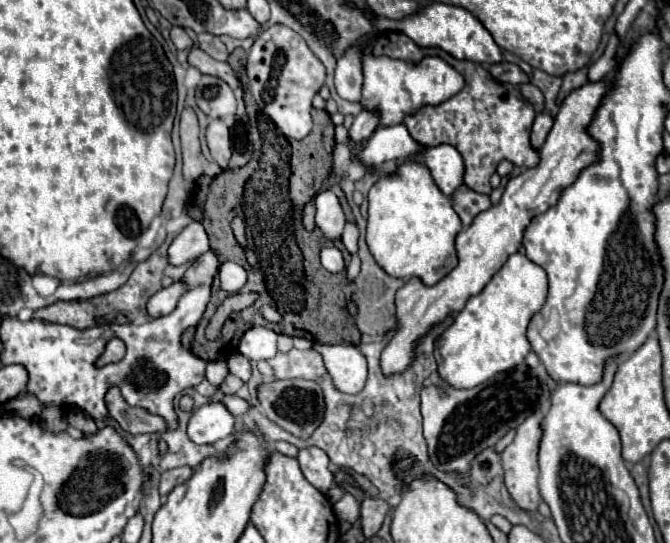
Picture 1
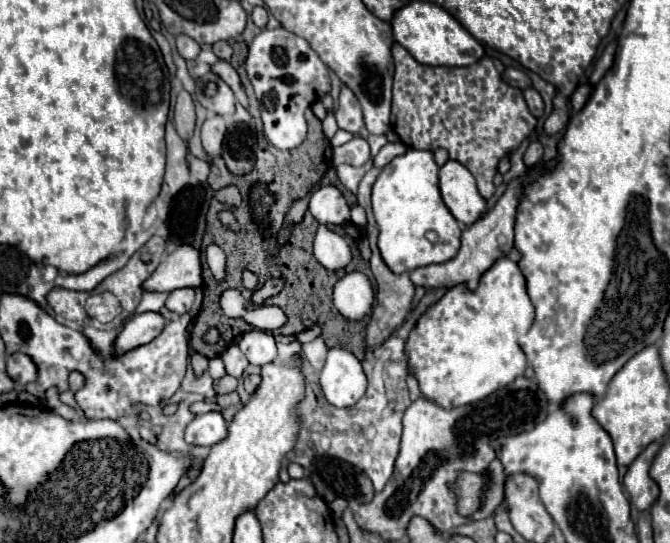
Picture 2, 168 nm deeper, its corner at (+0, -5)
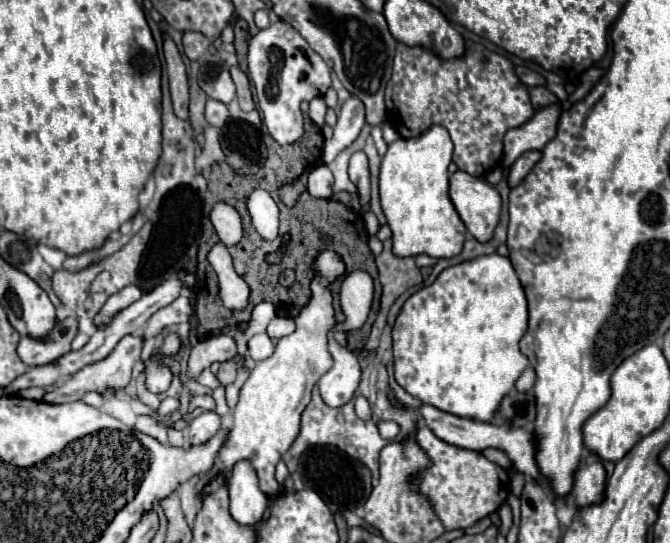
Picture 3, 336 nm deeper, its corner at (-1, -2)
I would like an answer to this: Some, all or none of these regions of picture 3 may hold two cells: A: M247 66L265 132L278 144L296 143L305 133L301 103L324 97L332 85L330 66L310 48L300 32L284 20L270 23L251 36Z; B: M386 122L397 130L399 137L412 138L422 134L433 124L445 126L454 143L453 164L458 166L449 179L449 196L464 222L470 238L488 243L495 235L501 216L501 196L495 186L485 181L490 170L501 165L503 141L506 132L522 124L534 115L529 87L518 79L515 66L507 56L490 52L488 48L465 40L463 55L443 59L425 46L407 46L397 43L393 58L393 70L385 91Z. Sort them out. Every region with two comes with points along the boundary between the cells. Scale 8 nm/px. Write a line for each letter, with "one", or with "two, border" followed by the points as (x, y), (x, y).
A: one
B: two, border (458, 169), (471, 174), (484, 179)

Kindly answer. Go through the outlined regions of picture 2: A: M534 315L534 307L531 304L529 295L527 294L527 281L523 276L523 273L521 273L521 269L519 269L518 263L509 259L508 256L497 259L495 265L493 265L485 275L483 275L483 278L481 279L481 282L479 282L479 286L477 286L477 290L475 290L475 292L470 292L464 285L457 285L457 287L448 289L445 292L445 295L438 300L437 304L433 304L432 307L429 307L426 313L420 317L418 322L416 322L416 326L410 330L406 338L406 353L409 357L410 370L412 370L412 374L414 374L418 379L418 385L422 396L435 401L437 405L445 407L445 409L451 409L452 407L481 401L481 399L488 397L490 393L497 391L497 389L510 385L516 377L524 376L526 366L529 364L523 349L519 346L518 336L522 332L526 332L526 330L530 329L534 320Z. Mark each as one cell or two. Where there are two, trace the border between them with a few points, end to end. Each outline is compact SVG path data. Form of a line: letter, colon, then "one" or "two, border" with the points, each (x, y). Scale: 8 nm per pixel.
A: one

